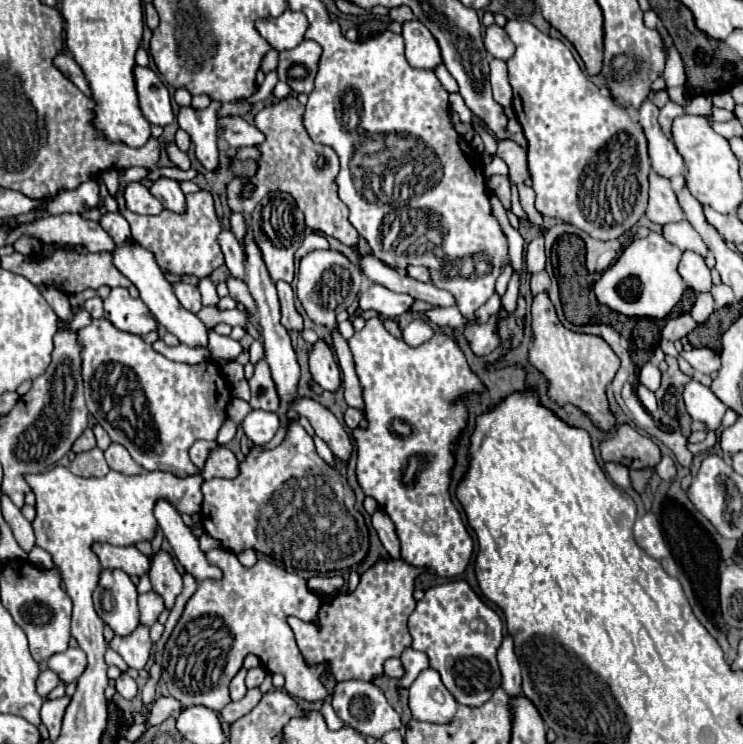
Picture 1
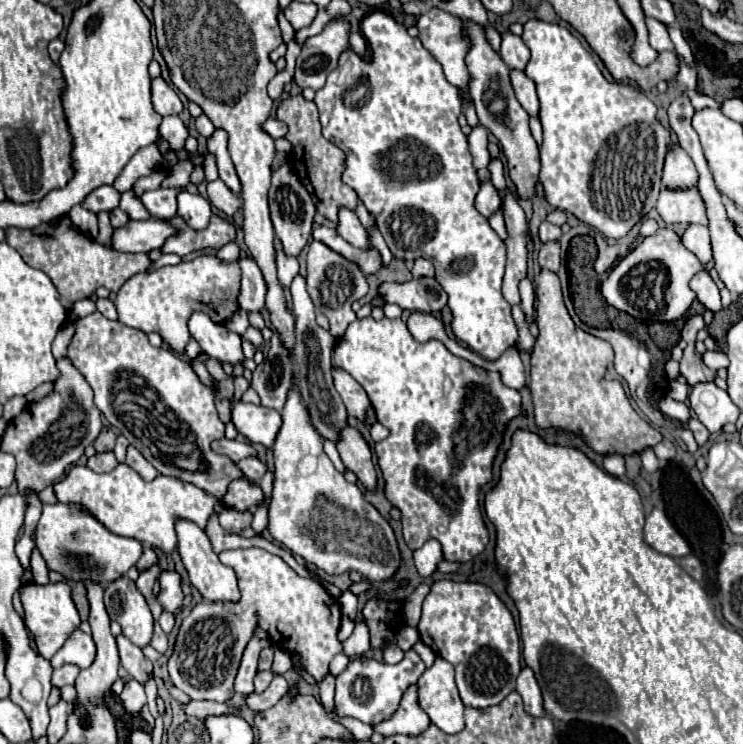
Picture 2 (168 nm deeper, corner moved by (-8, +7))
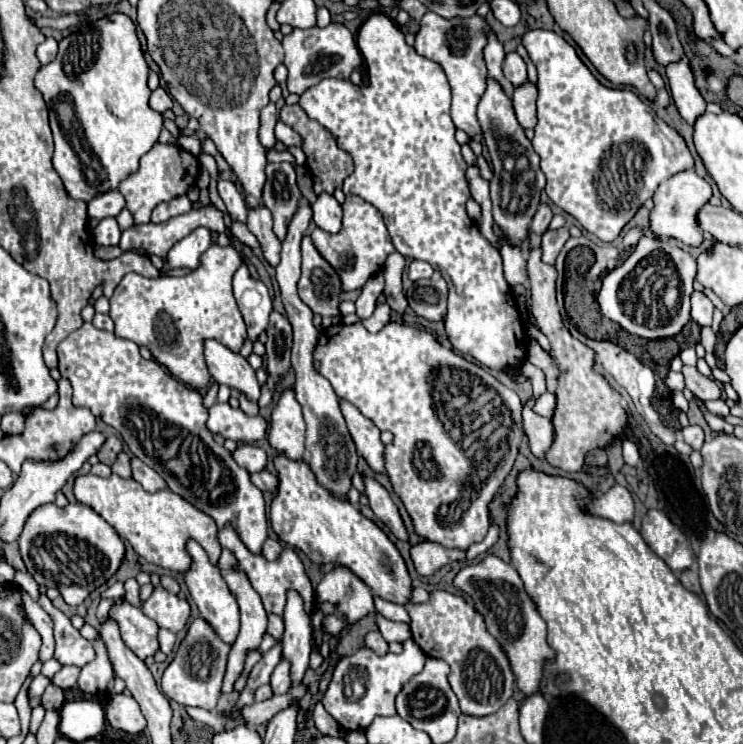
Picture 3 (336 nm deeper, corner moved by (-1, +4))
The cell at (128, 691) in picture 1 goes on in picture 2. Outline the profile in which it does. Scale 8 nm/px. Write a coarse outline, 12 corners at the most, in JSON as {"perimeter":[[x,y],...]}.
{"perimeter":[[128,680],[120,700],[128,714],[146,706],[144,686]]}

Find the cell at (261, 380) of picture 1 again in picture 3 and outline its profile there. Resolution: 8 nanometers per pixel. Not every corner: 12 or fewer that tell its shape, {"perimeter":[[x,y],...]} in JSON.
{"perimeter":[[271,311],[265,343],[267,381],[257,405],[265,409],[291,369],[291,327]]}

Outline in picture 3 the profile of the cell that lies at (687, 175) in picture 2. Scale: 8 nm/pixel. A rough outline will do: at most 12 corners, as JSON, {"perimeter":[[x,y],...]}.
{"perimeter":[[693,169],[655,191],[651,229],[699,245],[695,215],[711,197]]}

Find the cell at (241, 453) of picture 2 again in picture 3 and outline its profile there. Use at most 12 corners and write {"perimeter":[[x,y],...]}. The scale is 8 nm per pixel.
{"perimeter":[[239,445],[233,459],[239,467],[263,471],[267,455],[255,445]]}

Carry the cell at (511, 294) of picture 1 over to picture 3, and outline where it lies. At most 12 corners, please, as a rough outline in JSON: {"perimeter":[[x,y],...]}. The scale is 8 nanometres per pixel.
{"perimeter":[[524,360],[519,367],[537,400],[546,392],[544,372]]}

